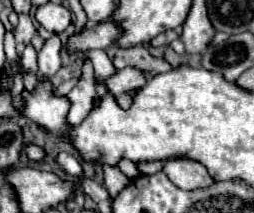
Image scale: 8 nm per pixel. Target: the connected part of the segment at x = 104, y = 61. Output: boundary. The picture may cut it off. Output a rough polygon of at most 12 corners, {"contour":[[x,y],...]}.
{"contour":[[89,50],[97,80],[97,104],[109,92],[105,80],[117,70],[105,50]]}

